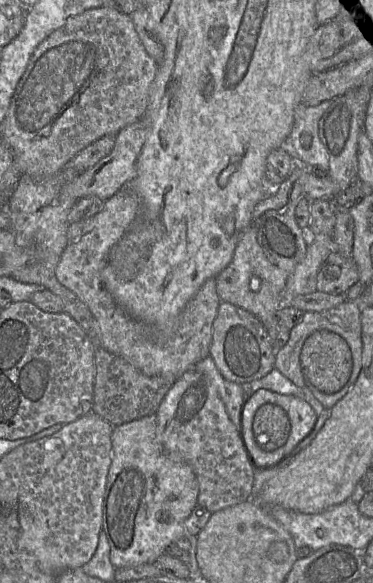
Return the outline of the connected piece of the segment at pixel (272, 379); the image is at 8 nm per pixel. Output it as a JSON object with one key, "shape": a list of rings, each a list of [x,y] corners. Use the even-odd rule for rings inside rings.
{"shape":[[[273,368],[267,375],[260,379],[241,384],[245,400],[247,400],[254,392],[263,388],[284,395],[293,395],[298,397],[312,406],[317,416],[319,416],[325,408],[315,398],[308,387],[298,387],[288,378],[286,378],[278,369]]]}

